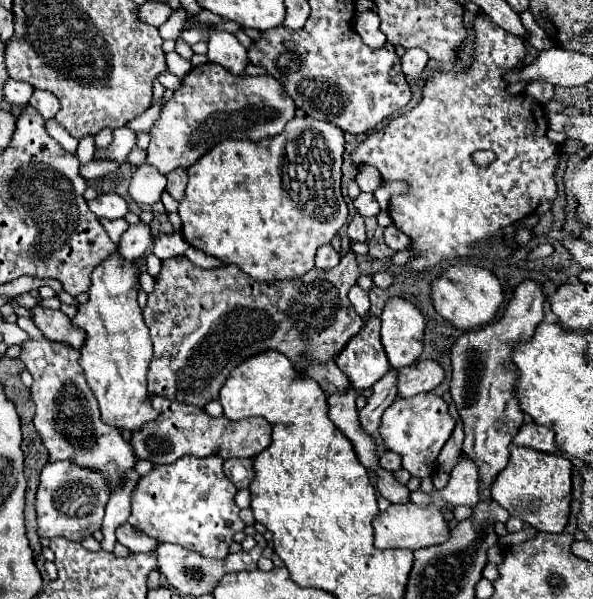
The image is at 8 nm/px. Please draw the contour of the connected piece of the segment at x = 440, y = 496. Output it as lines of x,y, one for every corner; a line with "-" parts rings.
462,455
462,461
450,473
450,481
444,489
422,493
416,491
412,501
418,507
448,507
448,505
476,505
478,503
478,469
476,465

